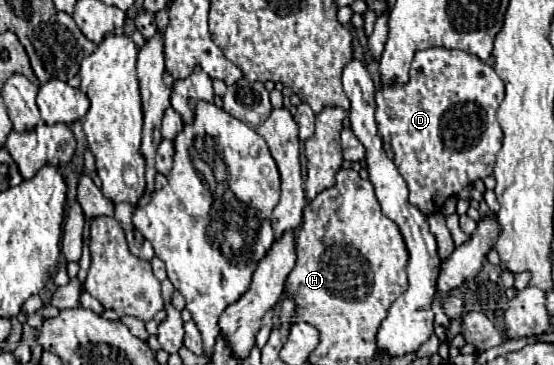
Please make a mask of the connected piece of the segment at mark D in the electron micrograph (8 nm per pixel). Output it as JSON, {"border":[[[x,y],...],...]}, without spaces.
{"border":[[[439,47],[415,53],[407,85],[399,85],[399,89],[379,89],[375,93],[379,137],[391,145],[395,167],[409,187],[409,201],[423,213],[431,215],[441,211],[447,197],[457,197],[475,179],[493,175],[495,157],[503,143],[503,131],[497,121],[497,109],[503,97],[503,81],[487,63],[469,53]]]}

